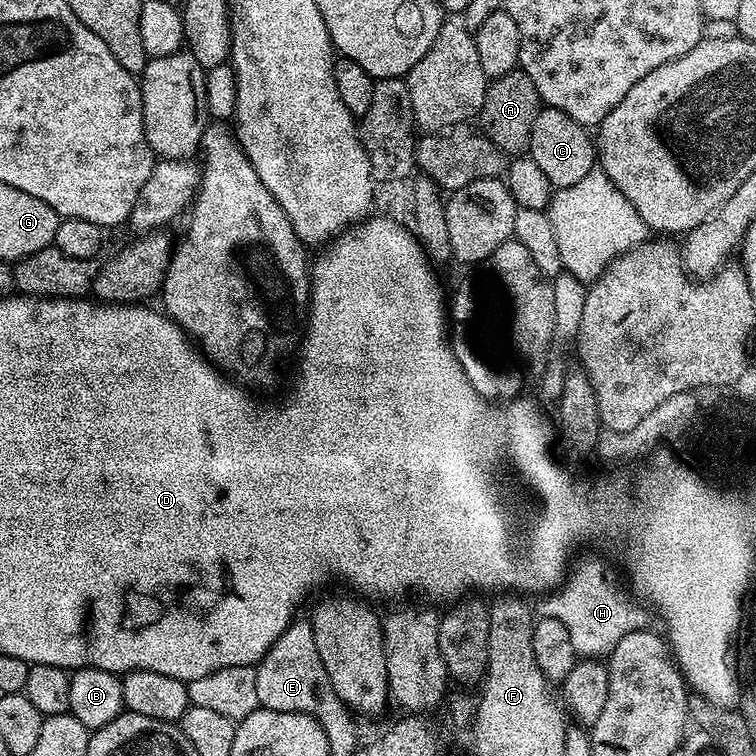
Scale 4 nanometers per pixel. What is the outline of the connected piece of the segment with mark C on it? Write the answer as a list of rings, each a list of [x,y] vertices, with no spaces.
[[[541,107],[538,118],[534,118],[534,130],[530,130],[530,146],[527,155],[538,162],[542,174],[550,178],[553,189],[574,186],[574,182],[582,182],[586,174],[590,174],[598,164],[598,148],[585,125],[578,123],[570,114],[557,108]]]

